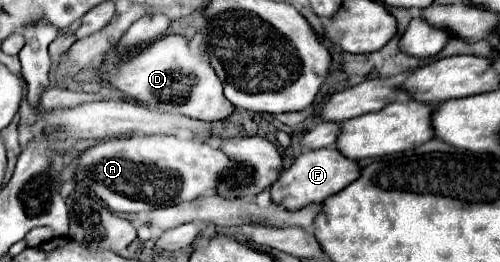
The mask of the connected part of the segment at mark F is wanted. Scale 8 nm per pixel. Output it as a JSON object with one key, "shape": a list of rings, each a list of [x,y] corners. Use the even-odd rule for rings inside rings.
{"shape":[[[317,148],[315,152],[303,152],[289,170],[271,186],[271,198],[277,204],[283,204],[287,210],[299,210],[311,202],[323,202],[327,196],[343,190],[347,184],[355,182],[361,172],[357,160],[343,156],[337,148]]]}

